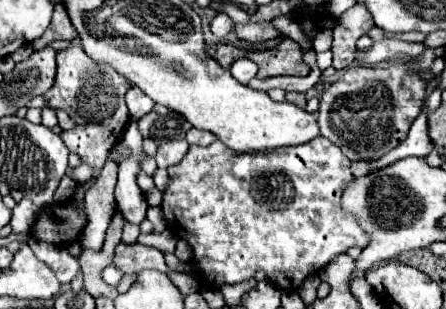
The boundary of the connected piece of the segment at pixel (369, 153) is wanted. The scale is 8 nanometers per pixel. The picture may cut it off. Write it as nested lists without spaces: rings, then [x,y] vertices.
[[[399,62],[399,64],[389,64],[383,68],[365,68],[365,74],[355,74],[355,80],[337,80],[323,92],[321,106],[317,112],[321,134],[327,140],[331,140],[335,146],[339,146],[349,160],[353,162],[379,160],[383,154],[397,148],[407,138],[413,120],[421,112],[423,98],[425,98],[425,84],[427,84],[423,78],[415,74],[407,74],[407,66],[409,64]]]

